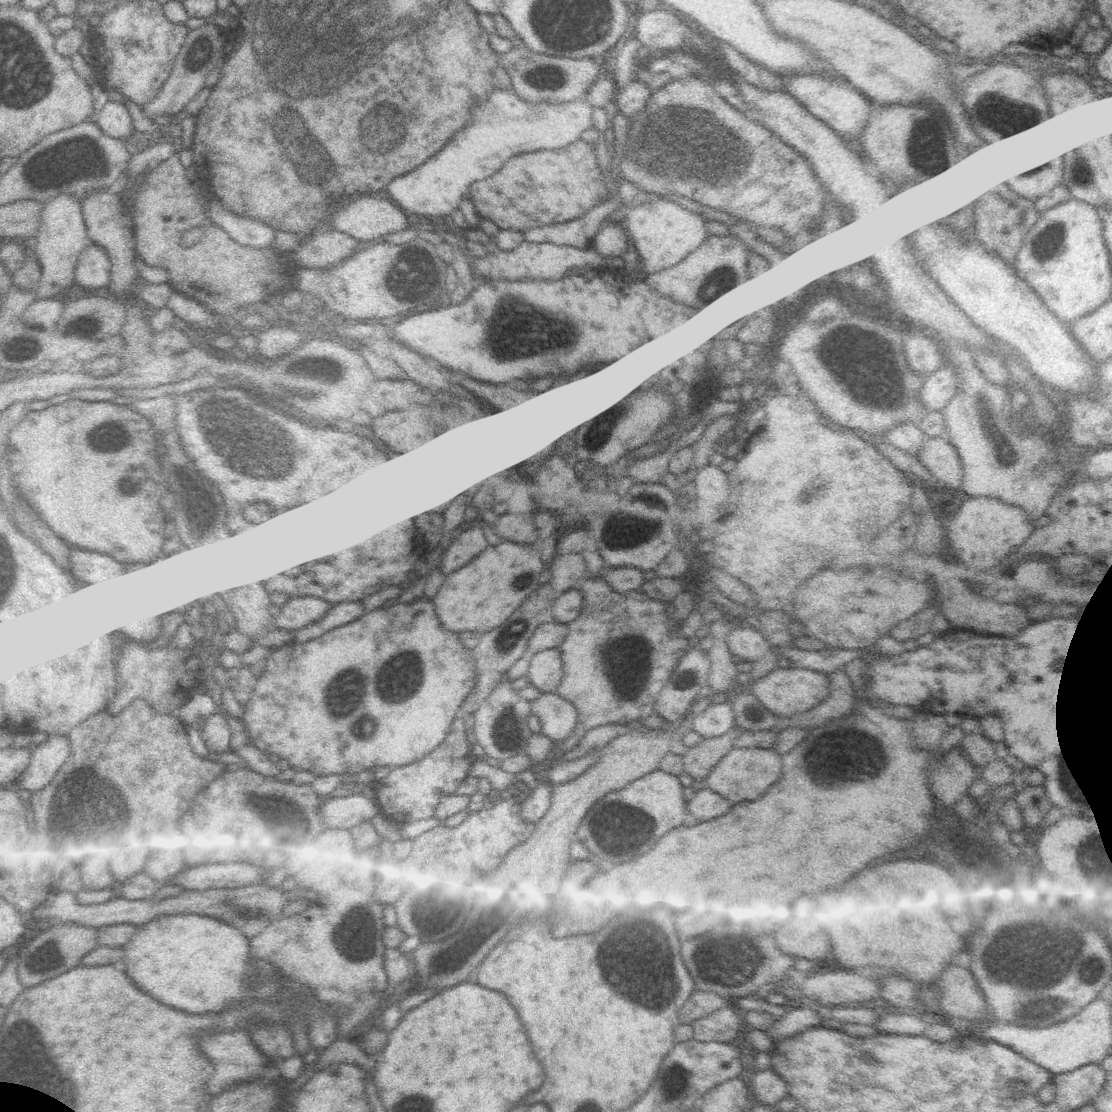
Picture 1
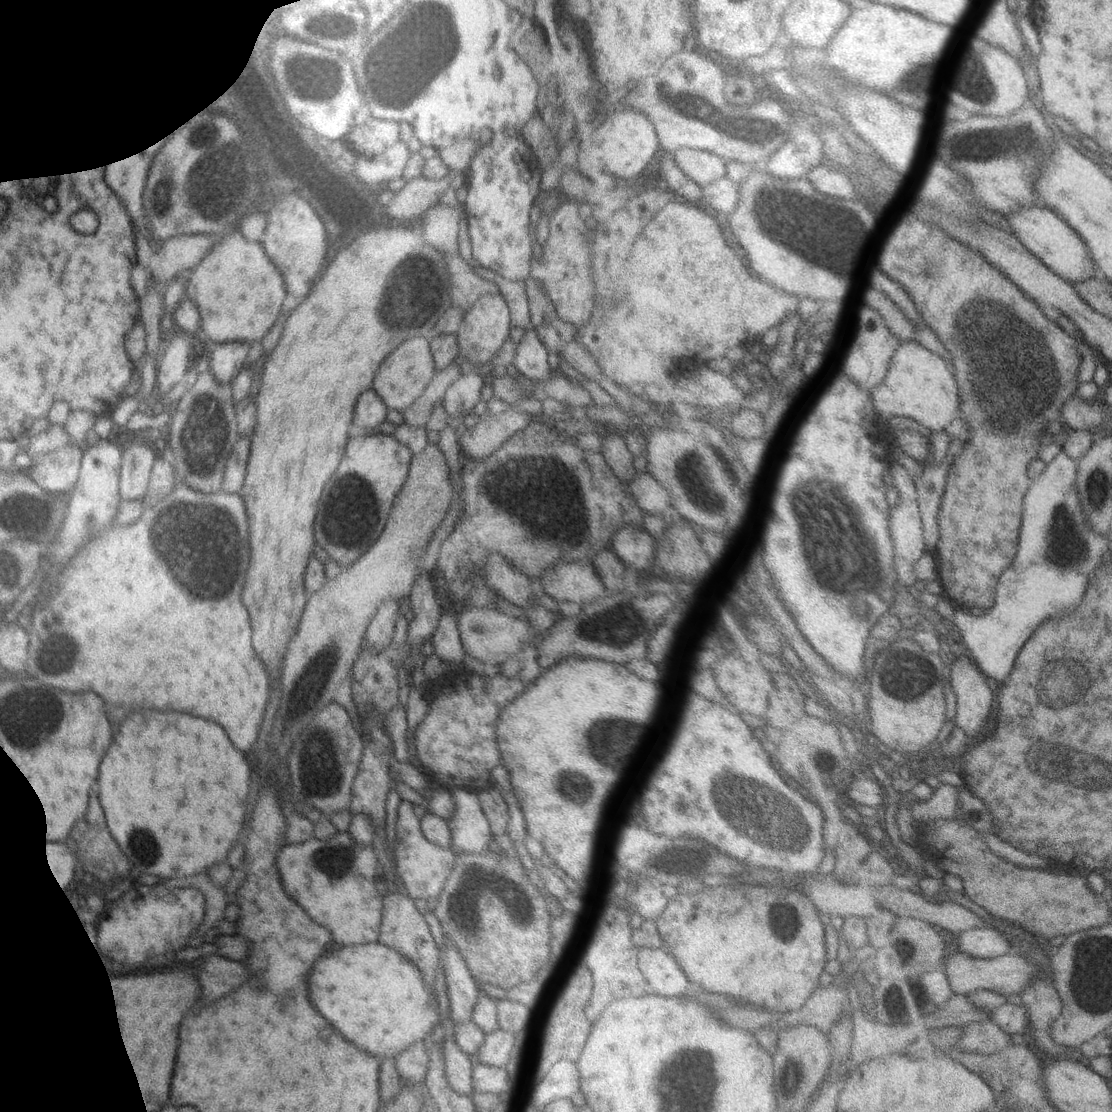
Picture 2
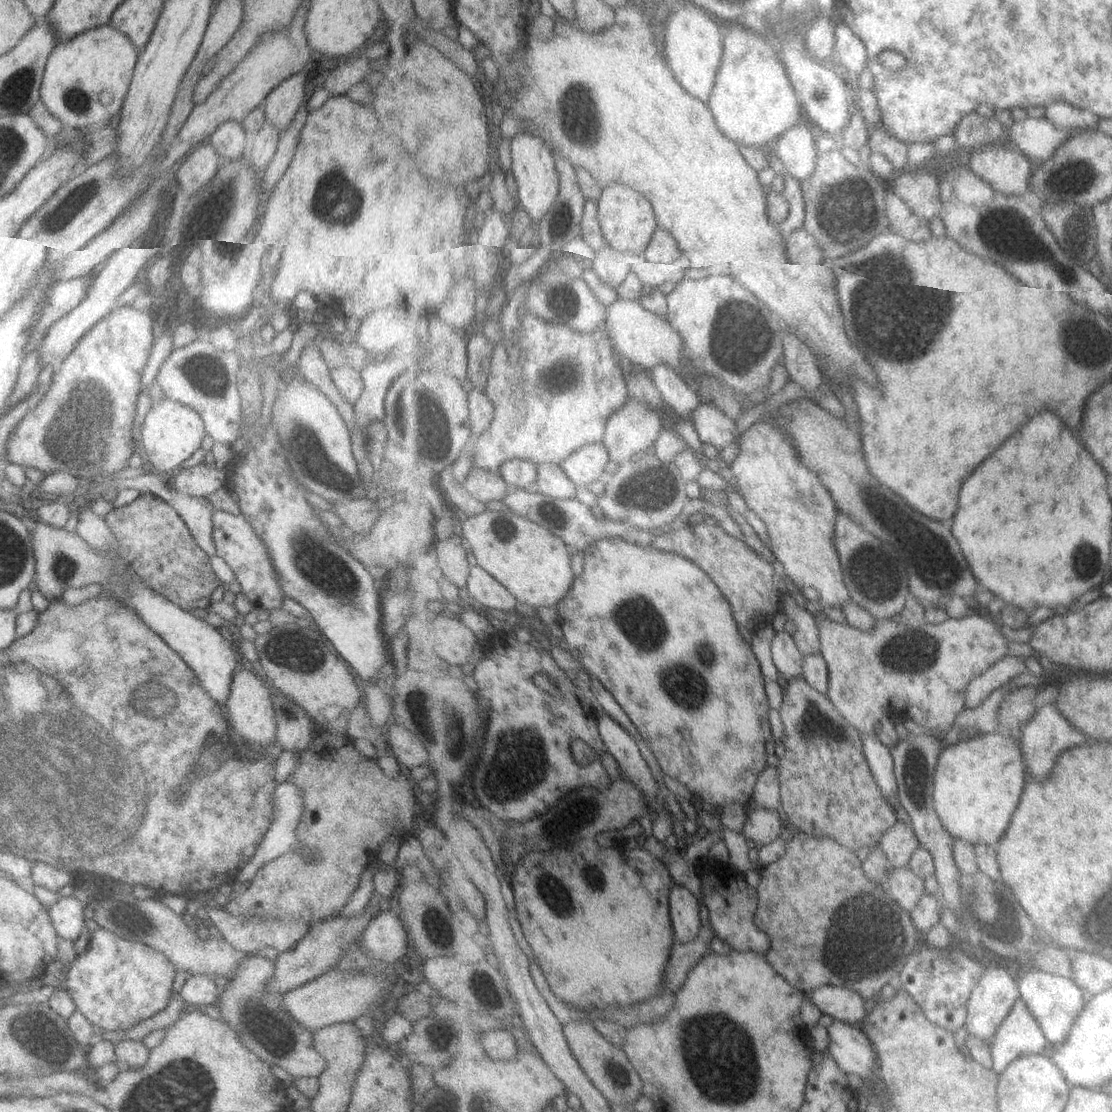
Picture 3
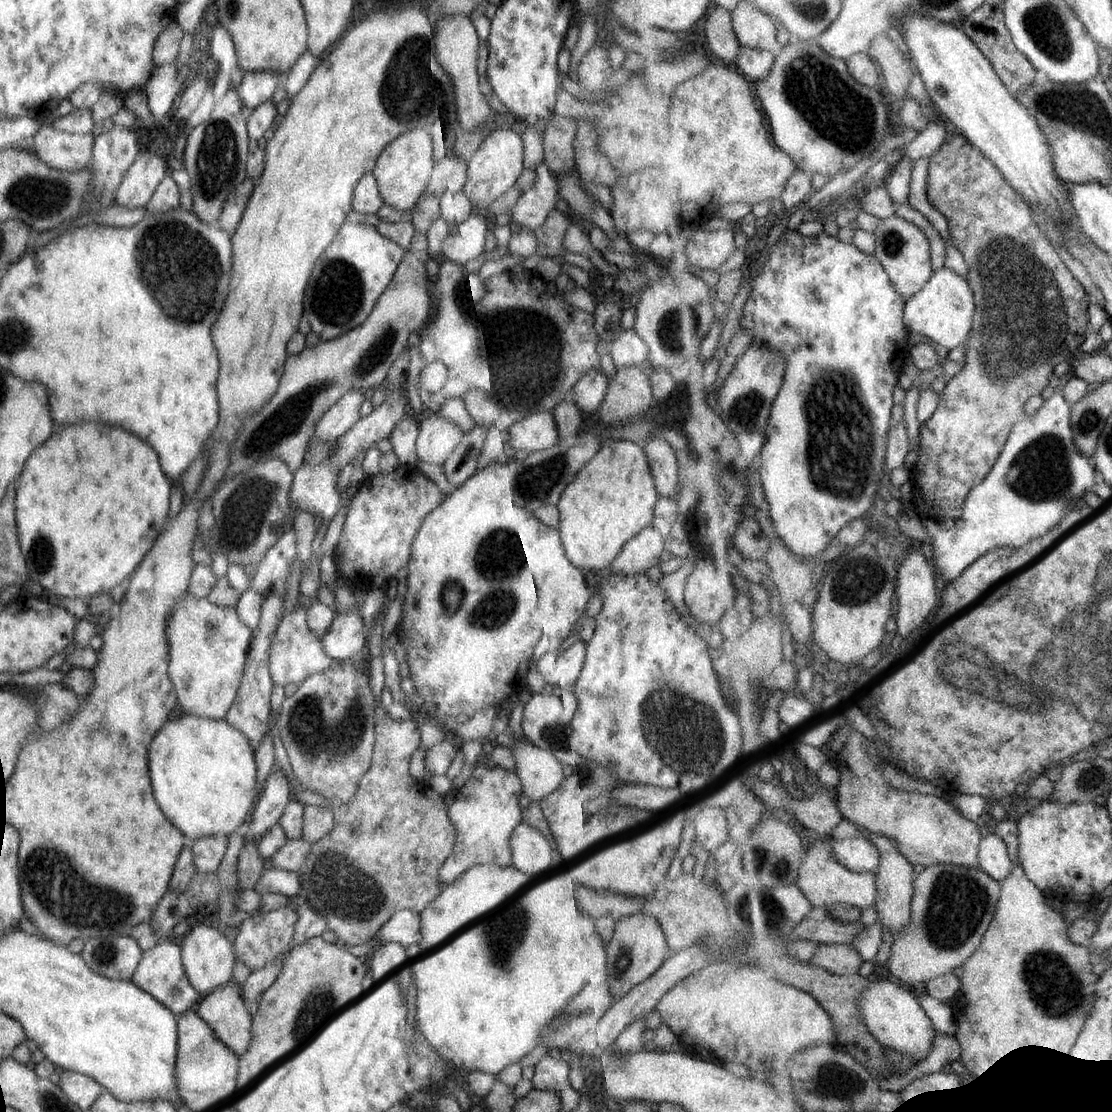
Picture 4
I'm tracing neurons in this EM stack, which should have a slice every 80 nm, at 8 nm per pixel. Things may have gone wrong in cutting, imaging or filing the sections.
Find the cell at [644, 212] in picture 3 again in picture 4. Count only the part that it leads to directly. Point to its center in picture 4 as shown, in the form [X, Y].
[402, 169]

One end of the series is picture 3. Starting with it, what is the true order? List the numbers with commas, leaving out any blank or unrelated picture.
3, 1, 2, 4

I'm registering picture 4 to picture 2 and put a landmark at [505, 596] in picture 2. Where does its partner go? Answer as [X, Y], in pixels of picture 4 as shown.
[464, 401]

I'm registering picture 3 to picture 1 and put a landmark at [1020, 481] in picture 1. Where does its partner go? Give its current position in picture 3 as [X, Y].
[292, 11]

